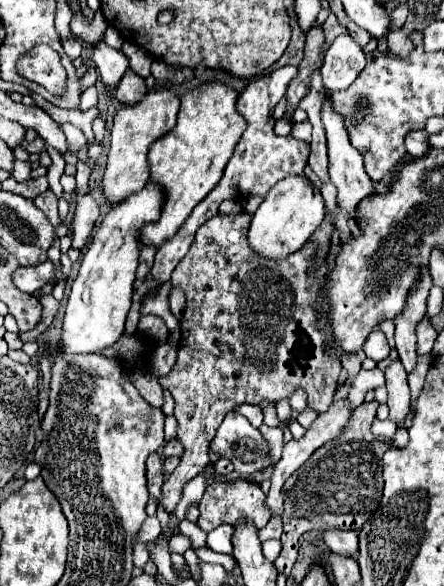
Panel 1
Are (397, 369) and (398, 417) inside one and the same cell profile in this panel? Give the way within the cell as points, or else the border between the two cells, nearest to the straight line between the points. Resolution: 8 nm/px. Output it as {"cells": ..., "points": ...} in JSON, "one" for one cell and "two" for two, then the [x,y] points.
{"cells":"one","points":[[398,393]]}

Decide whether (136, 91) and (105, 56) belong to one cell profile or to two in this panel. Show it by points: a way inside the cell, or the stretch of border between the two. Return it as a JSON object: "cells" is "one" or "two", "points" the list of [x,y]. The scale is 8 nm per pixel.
{"cells":"two","points":[[113,99],[115,91],[117,90],[117,85],[119,85],[119,83],[121,82],[123,75],[125,75],[125,73],[128,70],[130,70]]}

